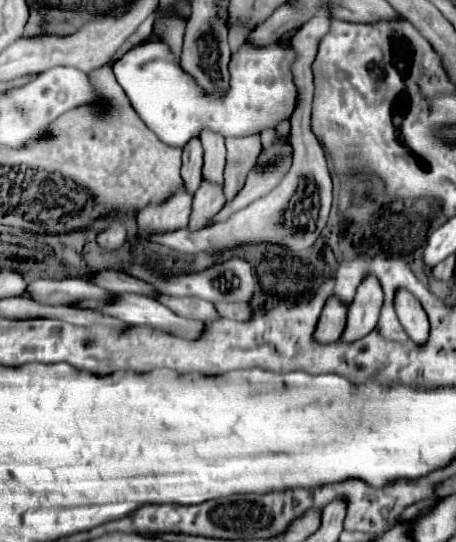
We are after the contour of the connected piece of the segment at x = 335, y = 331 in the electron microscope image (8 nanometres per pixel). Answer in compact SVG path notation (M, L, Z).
M336 297L328 299L314 331L316 343L332 343L342 335L342 329L346 325L346 311L348 307L342 305Z

